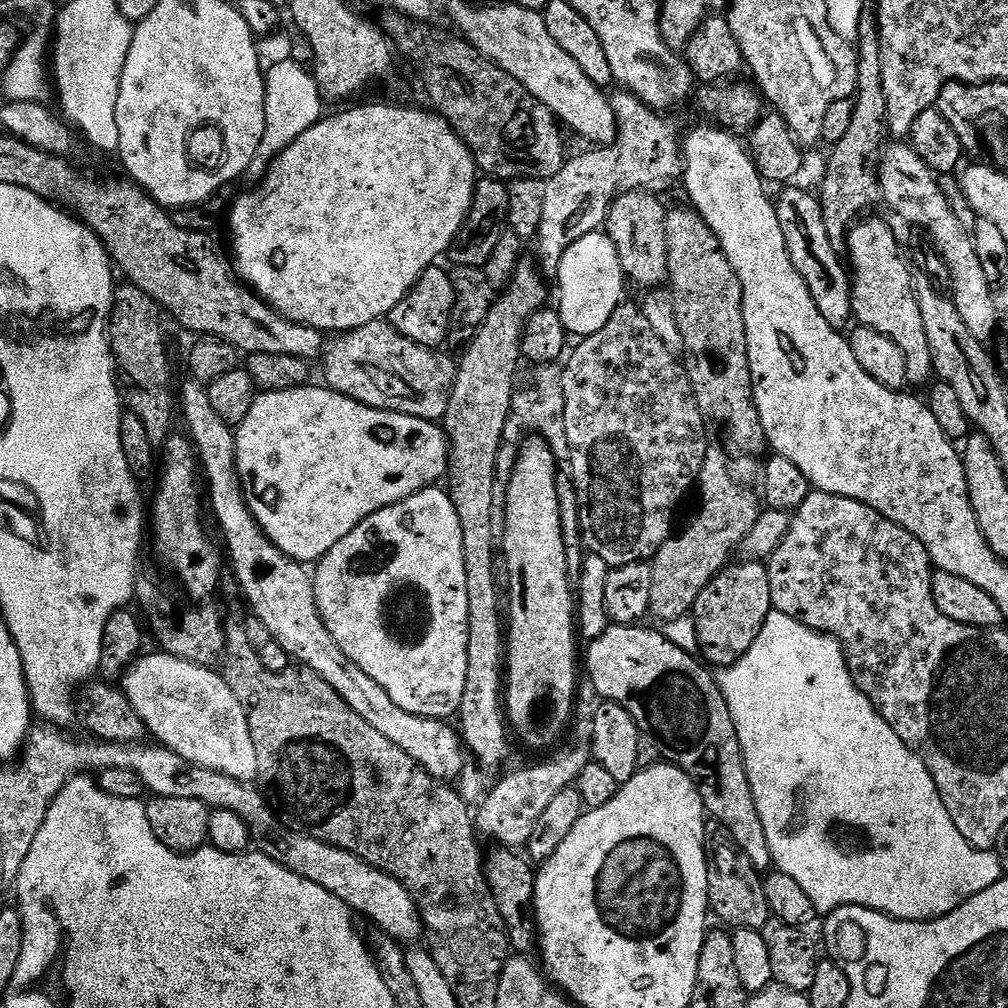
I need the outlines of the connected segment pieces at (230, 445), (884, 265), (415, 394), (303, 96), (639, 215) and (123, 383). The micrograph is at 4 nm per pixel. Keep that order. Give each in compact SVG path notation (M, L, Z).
M191 378L178 388L178 412L184 415L184 424L187 435L190 437L202 469L203 479L206 481L206 496L212 499L212 512L220 523L220 532L224 535L223 547L226 549L227 559L230 561L231 575L236 577L239 591L244 592L256 620L268 631L267 639L282 646L292 662L314 670L323 680L382 738L390 738L398 750L406 750L410 758L418 766L422 766L435 780L445 782L459 781L465 771L464 756L466 749L462 737L455 727L451 728L448 720L435 720L418 714L406 714L402 706L397 706L346 654L342 654L342 646L334 642L330 630L326 630L326 622L322 622L318 602L314 598L313 577L305 565L294 558L282 554L270 538L258 526L254 514L244 501L244 494L240 491L240 479L236 473L236 434L233 425L222 422L222 417L214 410L210 402L208 385L201 380Z
M868 219L857 220L848 231L846 241L855 323L862 328L878 330L878 334L890 338L890 342L894 342L894 346L898 346L898 350L906 354L906 378L909 385L927 385L933 379L934 373L926 325L922 322L922 310L918 310L914 275L912 276L913 265L909 257L908 260L904 257L895 230L884 220Z
M387 319L375 320L366 326L358 326L353 332L333 335L327 341L322 357L323 383L338 394L354 398L354 402L362 402L371 408L440 422L448 409L457 366L457 361L451 360L446 353L444 350L418 346L418 342L410 342L410 338L398 334L398 330L394 330L394 326Z
M288 60L279 63L269 70L264 77L266 90L266 130L262 133L262 142L258 142L258 154L254 154L254 162L248 168L247 175L255 178L263 177L269 165L276 160L276 156L286 150L310 126L314 126L325 115L326 101L320 95L320 88L316 85L316 77L311 71L298 66L294 61Z
M627 192L612 204L606 221L606 234L610 242L614 242L614 250L618 250L618 262L622 262L622 270L629 281L632 280L641 290L657 289L669 279L668 251L666 250L666 218L669 209L659 195L651 192Z
M127 282L121 283L112 293L112 310L108 317L108 342L112 345L112 359L116 365L116 379L123 403L127 411L142 418L146 434L150 434L153 444L160 446L173 435L172 412L174 416L174 388L168 385L168 348L164 345L164 328L160 325L162 309L156 305L154 298L138 286Z

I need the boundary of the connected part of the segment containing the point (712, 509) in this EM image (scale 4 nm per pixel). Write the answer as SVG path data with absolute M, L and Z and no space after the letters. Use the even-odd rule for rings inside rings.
M708 447L698 481L700 509L696 517L681 536L669 536L650 561L652 583L648 610L651 619L667 622L689 615L694 602L698 602L698 594L702 594L708 583L728 567L733 559L732 551L743 545L746 534L750 534L754 522L758 522L762 511L761 497L736 481L731 466L730 457L723 447Z

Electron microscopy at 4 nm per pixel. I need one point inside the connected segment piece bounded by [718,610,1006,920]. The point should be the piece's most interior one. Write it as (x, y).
(850, 813)

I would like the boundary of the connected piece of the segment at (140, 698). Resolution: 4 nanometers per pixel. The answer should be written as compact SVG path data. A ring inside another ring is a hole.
M163 650L155 651L137 658L122 677L122 691L130 706L138 710L145 729L151 735L153 732L163 747L182 754L186 762L230 774L230 778L255 781L258 753L254 751L254 738L250 738L246 710L234 698L234 690L230 690L223 675L215 667L195 664Z

